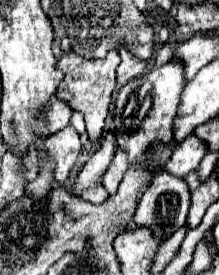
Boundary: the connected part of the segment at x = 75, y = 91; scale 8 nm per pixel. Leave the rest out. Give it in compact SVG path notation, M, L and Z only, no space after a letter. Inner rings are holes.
M110 49L104 59L86 59L76 55L74 51L64 51L58 59L58 67L64 71L64 79L58 87L58 99L78 109L86 119L86 133L90 141L98 141L104 133L104 119L110 109L112 91L116 85L116 67L120 65L120 55L116 49Z

